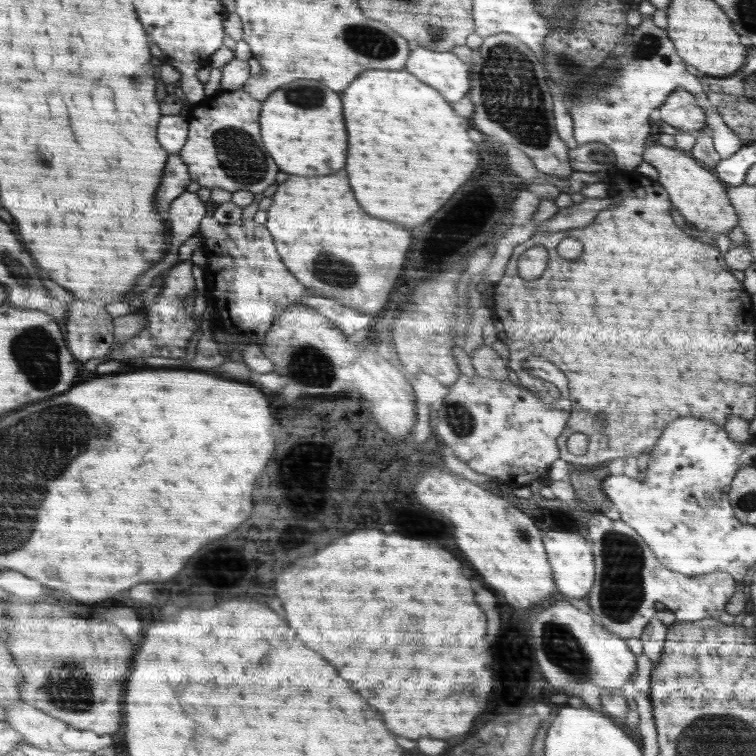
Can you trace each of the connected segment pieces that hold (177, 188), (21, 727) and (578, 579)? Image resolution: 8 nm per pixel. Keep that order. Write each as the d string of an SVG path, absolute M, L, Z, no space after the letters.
M179 153L170 154L167 162L164 184L160 184L160 200L156 200L156 208L160 208L160 212L168 212L170 202L186 192L186 186L190 184L189 166Z
M22 699L16 705L3 706L7 711L6 722L9 722L26 738L26 741L44 749L70 751L63 739L69 724L59 718L36 708Z
M548 532L544 534L544 544L548 544L547 554L551 568L556 570L556 586L562 594L572 598L586 598L595 582L594 554L590 554L588 542L574 532Z

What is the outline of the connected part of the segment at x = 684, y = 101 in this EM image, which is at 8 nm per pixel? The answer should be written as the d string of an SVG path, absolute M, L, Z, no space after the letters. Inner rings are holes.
M685 88L673 92L663 106L657 108L658 122L666 122L677 130L696 134L709 128L709 112L696 106L695 96Z

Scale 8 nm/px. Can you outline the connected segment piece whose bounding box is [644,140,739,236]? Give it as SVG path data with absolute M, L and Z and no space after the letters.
M656 140L644 149L644 160L658 170L658 181L671 193L672 204L688 223L704 234L726 234L739 222L735 207L727 195L726 186L718 176L688 152L664 146Z

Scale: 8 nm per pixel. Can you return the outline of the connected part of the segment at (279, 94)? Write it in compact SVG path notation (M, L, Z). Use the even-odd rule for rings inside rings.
M300 80L296 84L288 83L288 88L279 88L263 101L264 116L260 116L260 124L264 124L264 144L268 144L268 152L276 156L276 164L288 174L332 174L344 168L348 150L340 94L326 88L320 80Z

